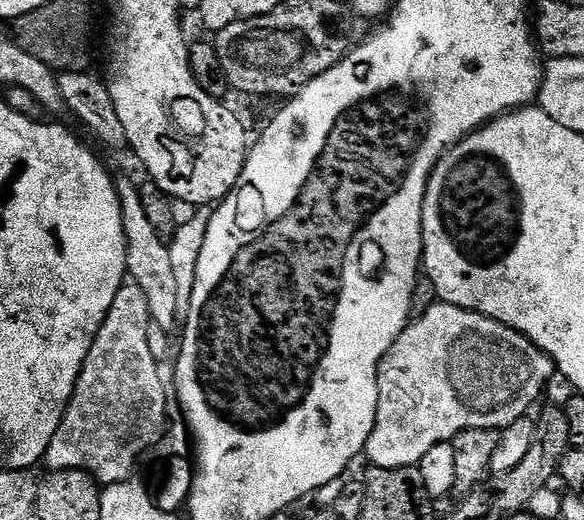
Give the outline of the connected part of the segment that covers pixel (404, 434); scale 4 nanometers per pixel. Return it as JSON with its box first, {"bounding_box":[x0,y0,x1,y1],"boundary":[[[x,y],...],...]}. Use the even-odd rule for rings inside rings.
{"bounding_box":[366,301,554,468],"boundary":[[[437,301],[434,306],[429,308],[421,319],[409,321],[405,330],[398,336],[398,340],[386,352],[386,356],[380,362],[378,368],[378,412],[376,413],[376,423],[374,432],[370,432],[370,440],[366,447],[366,458],[372,466],[382,468],[402,468],[403,466],[416,466],[434,448],[443,442],[451,442],[462,432],[473,430],[474,428],[490,428],[491,430],[503,431],[505,426],[514,424],[514,420],[525,417],[529,413],[528,409],[543,395],[544,387],[547,386],[554,373],[554,359],[546,352],[537,348],[525,334],[502,324],[493,318],[487,318],[485,314],[479,314],[473,310],[463,310],[457,306],[451,306],[445,302]]]}

